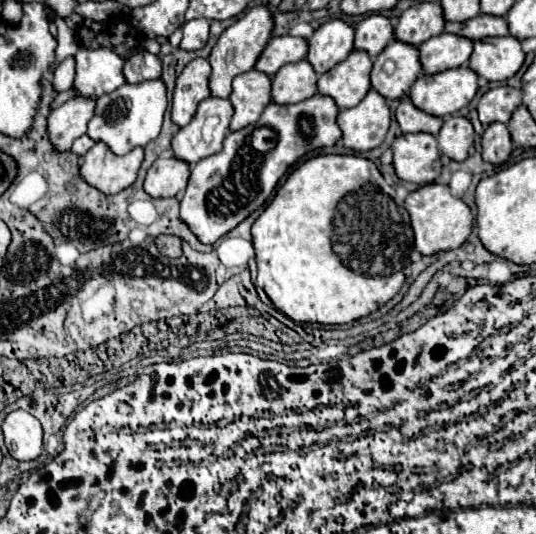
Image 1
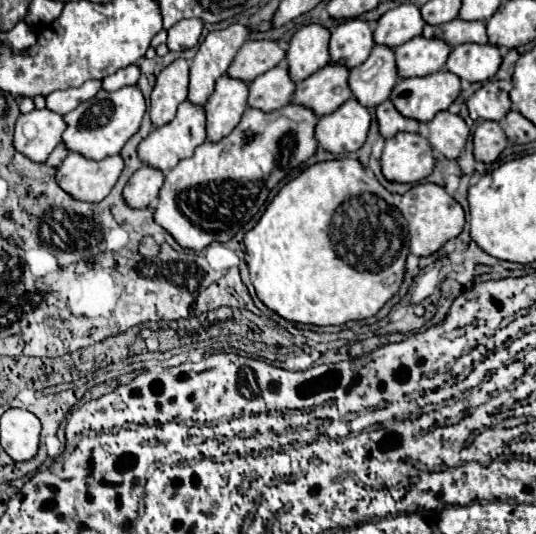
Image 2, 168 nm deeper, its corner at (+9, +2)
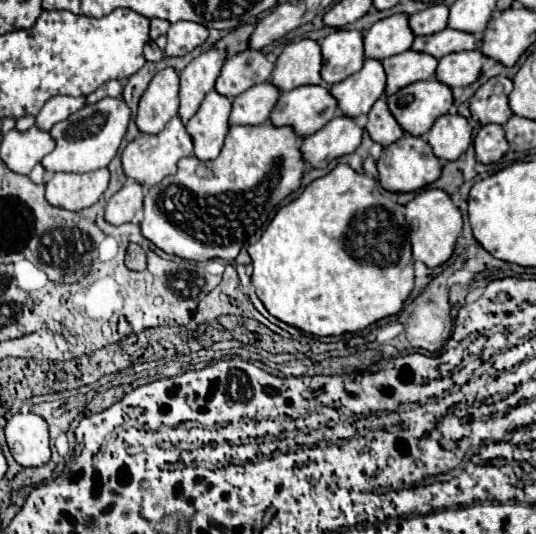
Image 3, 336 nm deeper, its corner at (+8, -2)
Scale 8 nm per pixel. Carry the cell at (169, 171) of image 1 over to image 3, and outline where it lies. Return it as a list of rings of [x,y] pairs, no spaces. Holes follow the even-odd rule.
[[[127,179],[125,185],[107,201],[105,221],[111,225],[129,223],[137,211],[143,207],[143,187]]]

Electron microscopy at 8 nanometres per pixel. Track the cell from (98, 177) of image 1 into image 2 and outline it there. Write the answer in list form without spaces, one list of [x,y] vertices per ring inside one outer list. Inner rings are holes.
[[[68,153],[58,167],[56,179],[64,191],[70,191],[82,201],[102,201],[116,185],[124,169],[122,155],[112,155],[100,161],[88,159],[80,153]]]

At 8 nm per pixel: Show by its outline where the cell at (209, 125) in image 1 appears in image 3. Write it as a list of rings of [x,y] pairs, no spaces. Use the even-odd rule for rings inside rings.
[[[173,117],[165,129],[157,135],[137,135],[137,139],[133,139],[121,153],[121,165],[123,165],[123,173],[141,183],[143,187],[153,187],[155,183],[159,183],[163,177],[167,175],[175,175],[177,171],[177,161],[181,157],[189,157],[193,155],[193,143],[191,137],[185,131],[185,125],[181,123],[179,117]]]

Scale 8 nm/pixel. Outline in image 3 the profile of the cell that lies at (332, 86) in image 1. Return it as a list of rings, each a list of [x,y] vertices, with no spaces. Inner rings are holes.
[[[307,85],[283,93],[271,111],[273,127],[291,127],[297,137],[319,131],[337,115],[337,103],[327,87]]]

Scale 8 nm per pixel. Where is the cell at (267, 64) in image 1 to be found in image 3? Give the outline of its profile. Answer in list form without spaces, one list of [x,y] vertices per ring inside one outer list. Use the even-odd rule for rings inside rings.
[[[247,49],[243,53],[237,53],[235,57],[225,61],[215,83],[215,91],[233,99],[253,85],[269,81],[273,67],[275,65],[269,63],[261,51]]]

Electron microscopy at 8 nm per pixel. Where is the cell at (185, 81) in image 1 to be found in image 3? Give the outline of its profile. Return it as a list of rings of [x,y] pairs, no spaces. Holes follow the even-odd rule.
[[[159,71],[139,99],[135,125],[143,133],[159,133],[179,111],[179,73]]]

